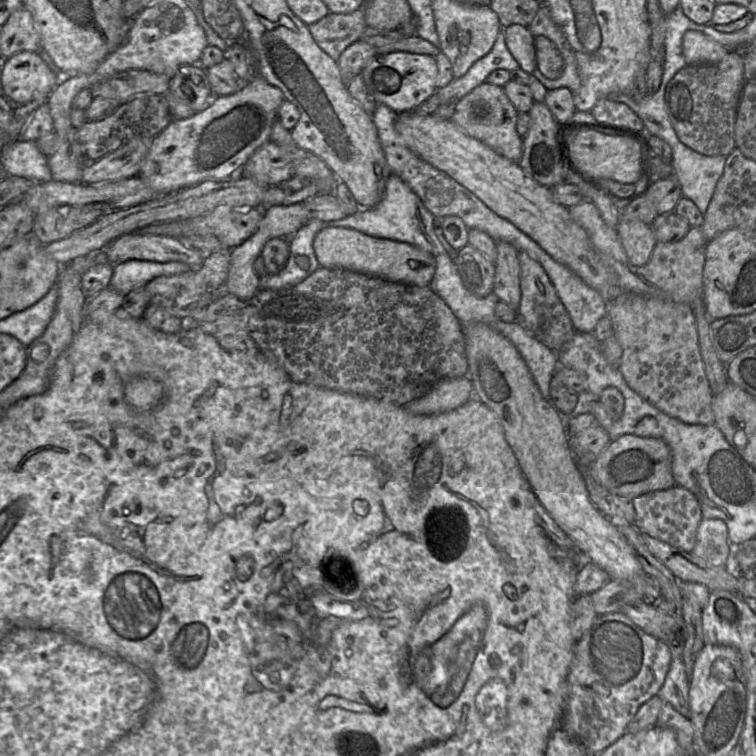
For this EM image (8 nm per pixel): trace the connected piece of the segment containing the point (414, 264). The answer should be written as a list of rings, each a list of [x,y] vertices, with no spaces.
[[[327,227],[320,230],[314,237],[313,249],[321,267],[347,269],[420,287],[430,285],[436,270],[436,260],[427,251],[405,242],[371,236],[351,228]]]

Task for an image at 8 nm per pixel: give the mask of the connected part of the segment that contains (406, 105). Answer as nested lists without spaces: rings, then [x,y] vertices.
[[[391,52],[377,55],[362,69],[361,74],[368,90],[378,104],[384,104],[399,113],[411,112],[437,89],[438,66],[434,56],[408,52]]]

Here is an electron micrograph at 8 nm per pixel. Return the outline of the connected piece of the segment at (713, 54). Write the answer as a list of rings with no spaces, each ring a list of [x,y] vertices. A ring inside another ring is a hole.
[[[688,30],[683,36],[682,51],[687,65],[692,65],[717,63],[731,50],[700,31]]]

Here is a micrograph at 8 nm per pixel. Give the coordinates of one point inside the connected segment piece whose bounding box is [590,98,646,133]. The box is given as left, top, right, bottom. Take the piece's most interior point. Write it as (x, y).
(608, 111)

